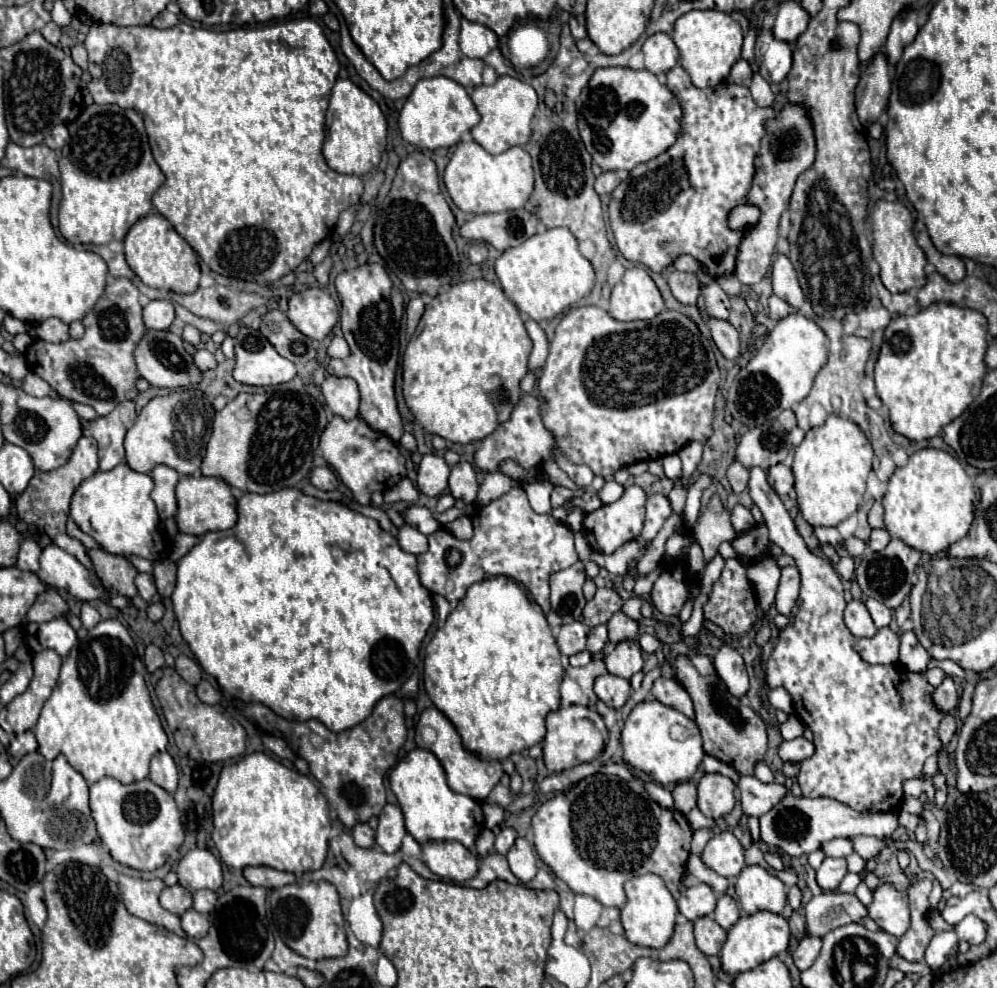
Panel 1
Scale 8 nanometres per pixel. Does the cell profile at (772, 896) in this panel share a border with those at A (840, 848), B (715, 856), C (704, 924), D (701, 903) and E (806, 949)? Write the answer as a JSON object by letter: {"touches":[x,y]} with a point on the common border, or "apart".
{"A":"apart","B":{"touches":[739,872]},"C":"apart","D":"apart","E":"apart"}

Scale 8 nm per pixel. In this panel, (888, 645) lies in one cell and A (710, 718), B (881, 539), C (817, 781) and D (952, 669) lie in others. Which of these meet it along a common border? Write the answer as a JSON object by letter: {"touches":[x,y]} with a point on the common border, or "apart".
{"A":"apart","B":"apart","C":{"touches":[870,662]},"D":"apart"}

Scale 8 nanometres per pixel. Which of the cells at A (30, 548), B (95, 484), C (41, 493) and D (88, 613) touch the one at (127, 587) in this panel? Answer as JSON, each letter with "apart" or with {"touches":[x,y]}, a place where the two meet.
{"A":"apart","B":{"touches":[113,553]},"C":{"touches":[91,561]},"D":"apart"}

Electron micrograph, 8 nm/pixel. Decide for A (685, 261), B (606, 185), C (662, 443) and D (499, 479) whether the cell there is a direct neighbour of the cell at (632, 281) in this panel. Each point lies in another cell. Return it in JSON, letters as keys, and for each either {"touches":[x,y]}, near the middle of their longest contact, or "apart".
{"A":"apart","B":"apart","C":{"touches":[632,320]},"D":"apart"}

